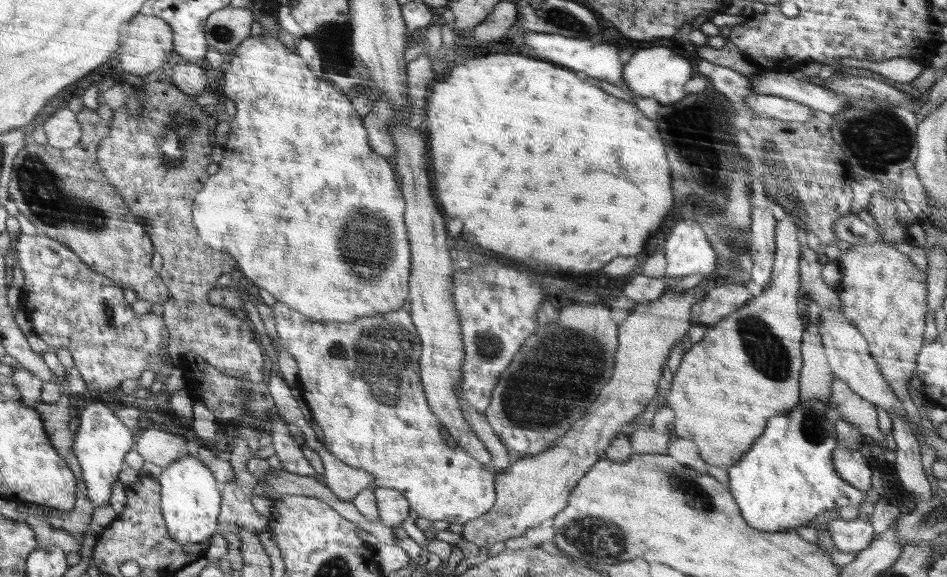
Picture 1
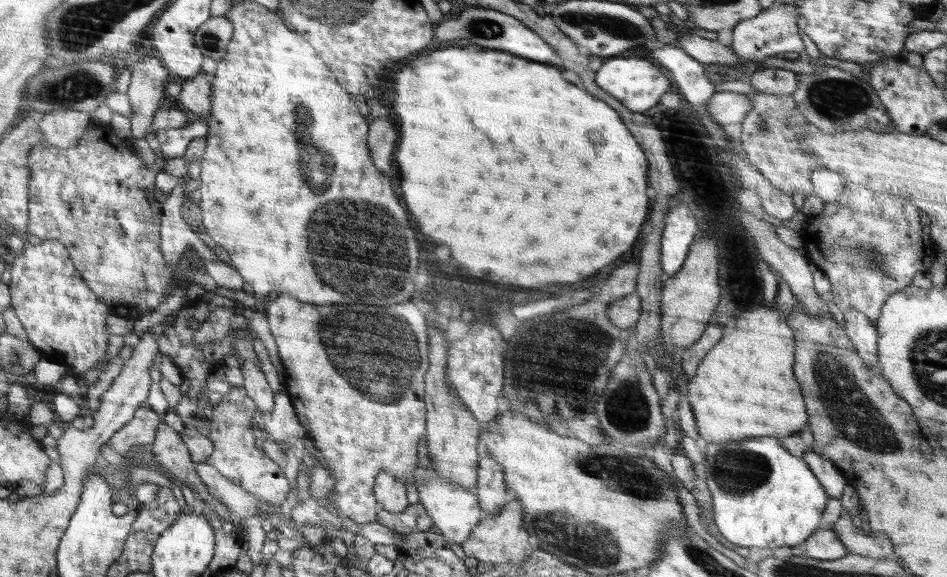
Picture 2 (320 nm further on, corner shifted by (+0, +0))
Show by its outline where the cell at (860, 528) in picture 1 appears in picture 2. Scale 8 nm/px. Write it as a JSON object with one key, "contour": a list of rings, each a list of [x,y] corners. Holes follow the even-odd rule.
{"contour":[[[816,529],[804,542],[804,556],[820,560],[837,559],[848,554],[835,532]]]}

